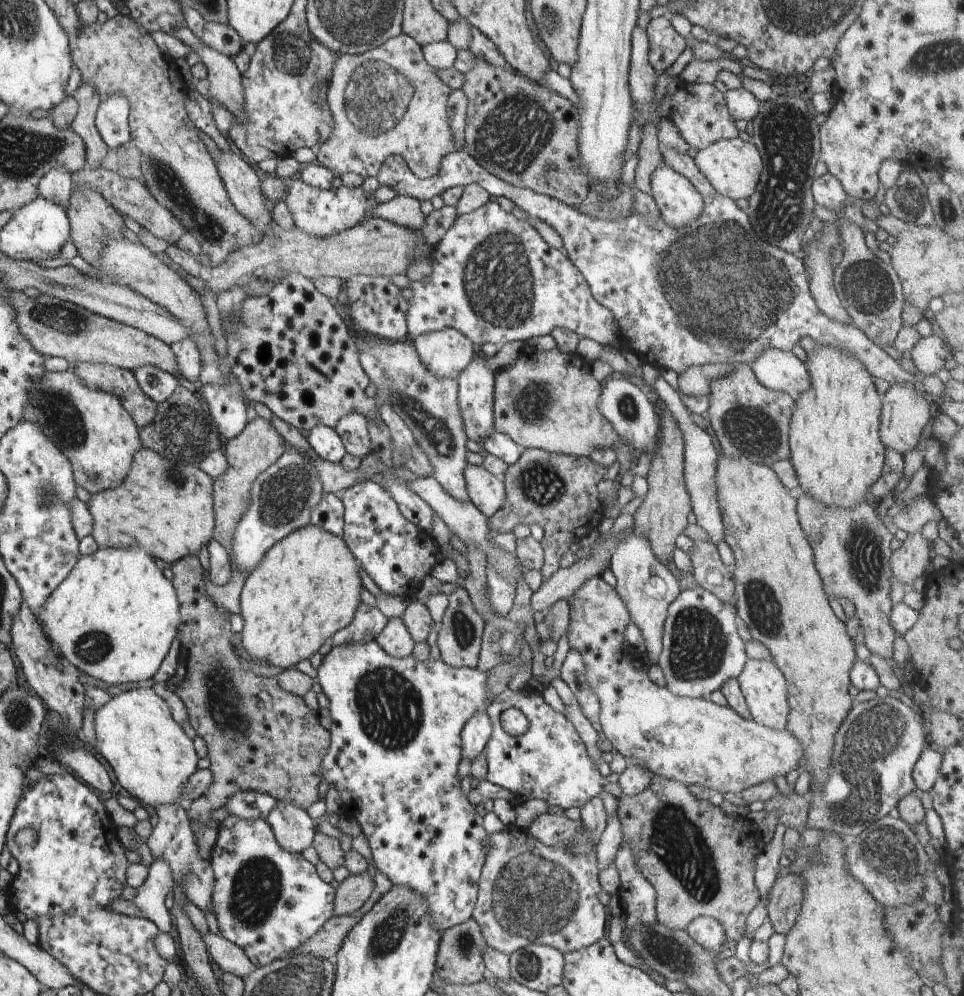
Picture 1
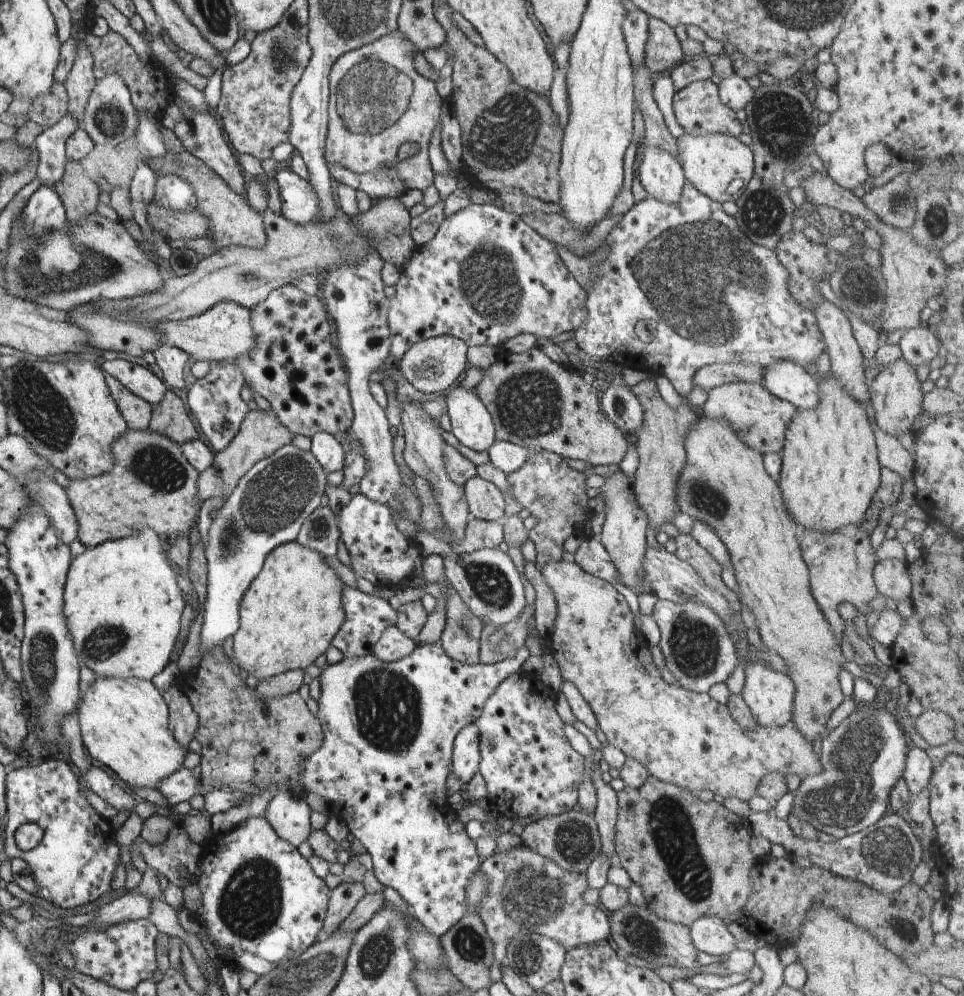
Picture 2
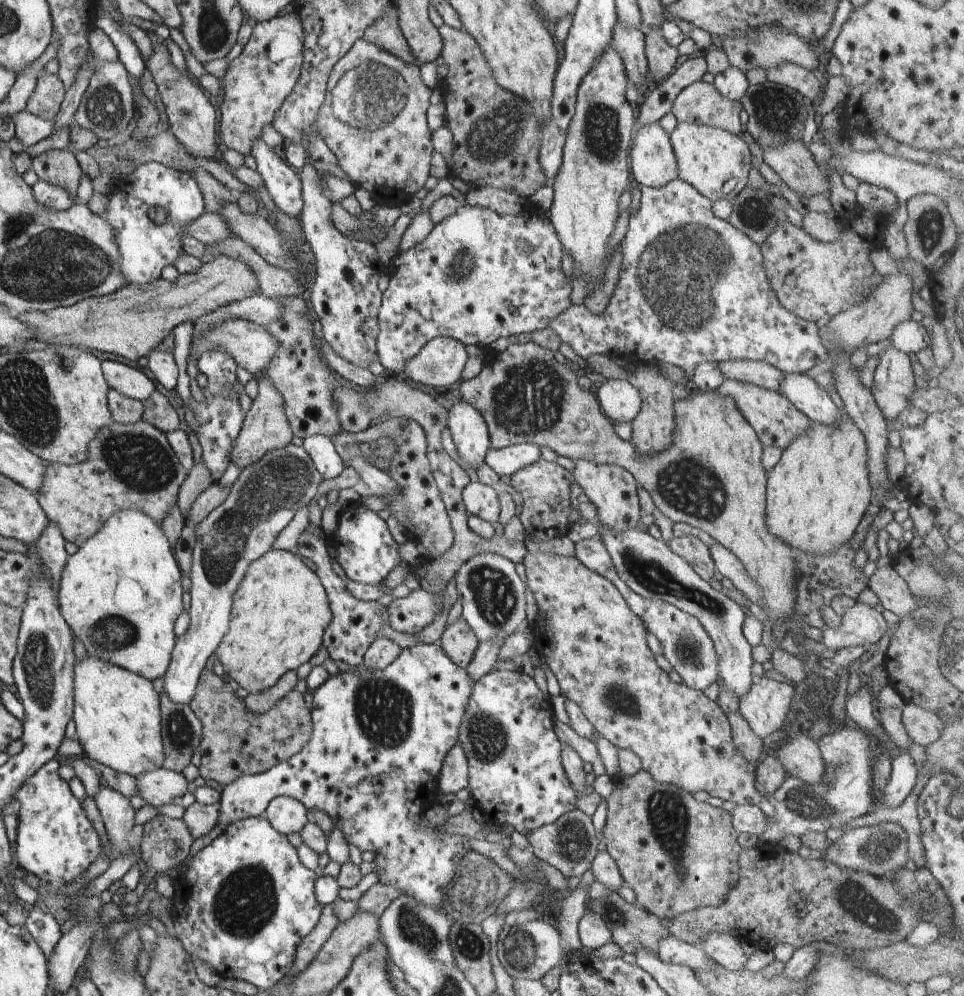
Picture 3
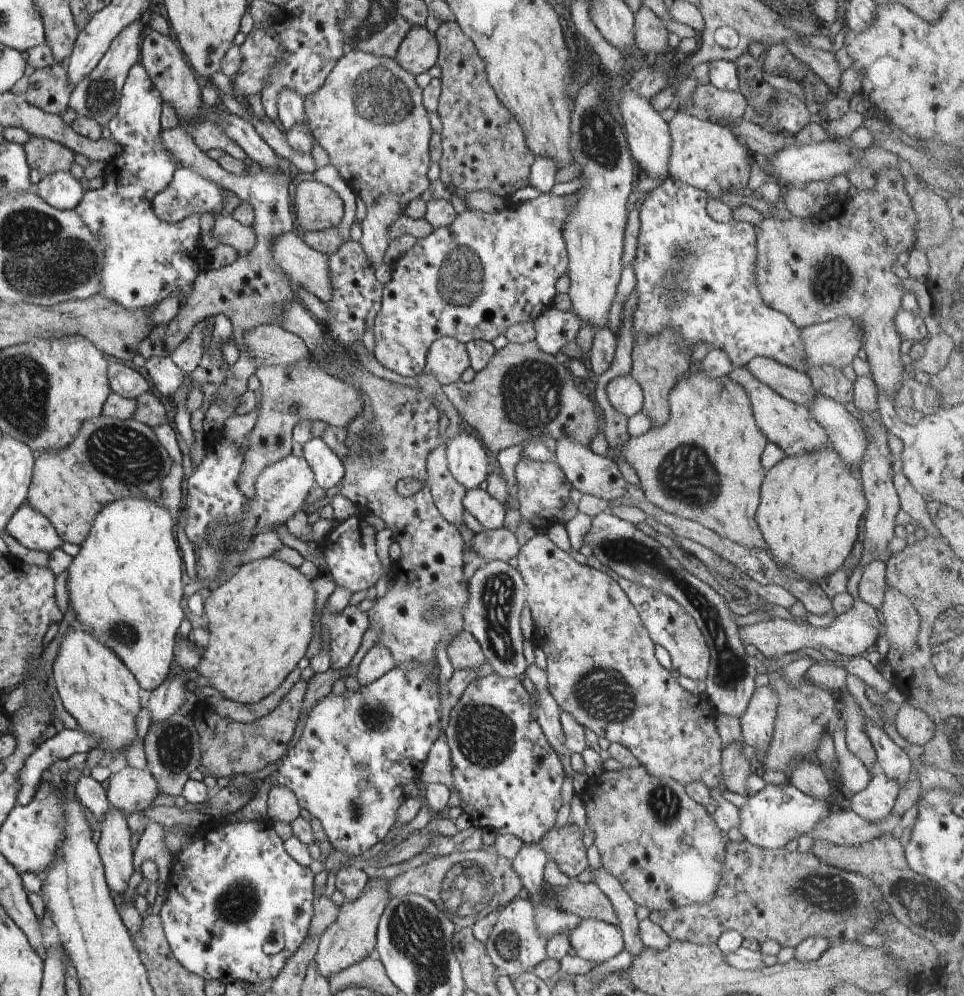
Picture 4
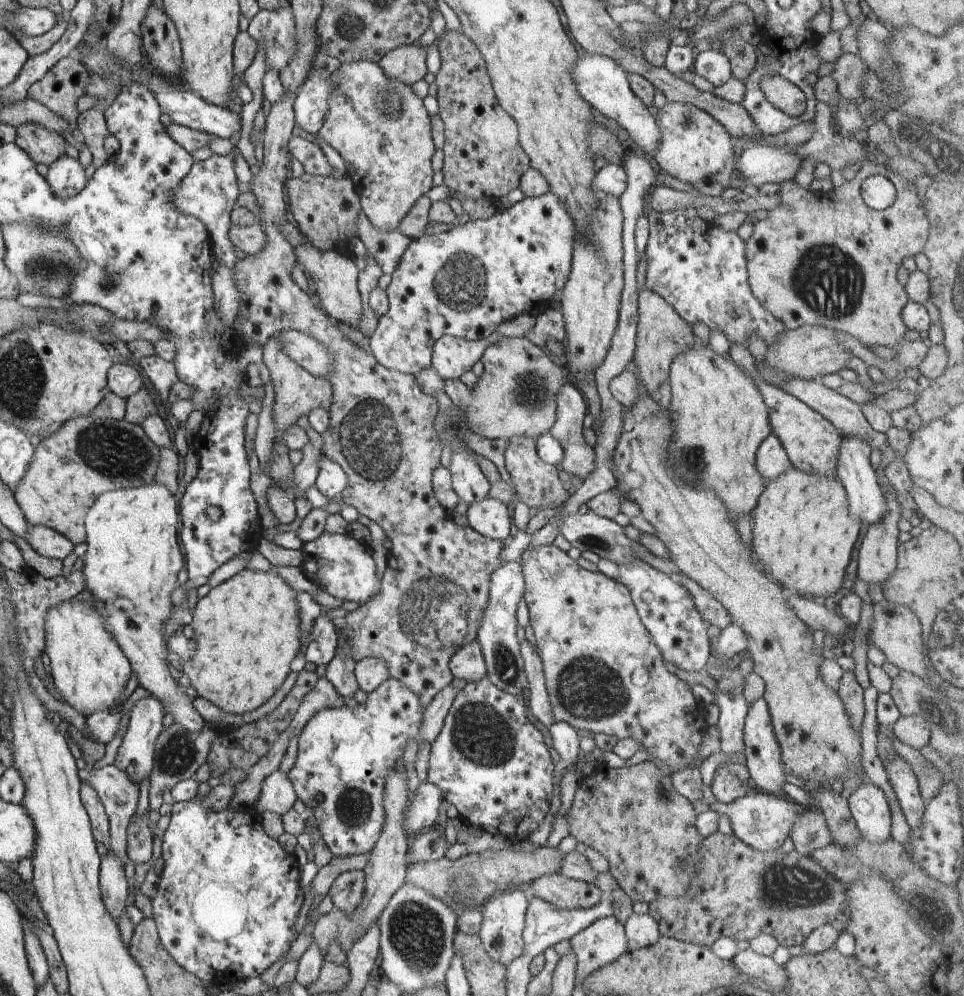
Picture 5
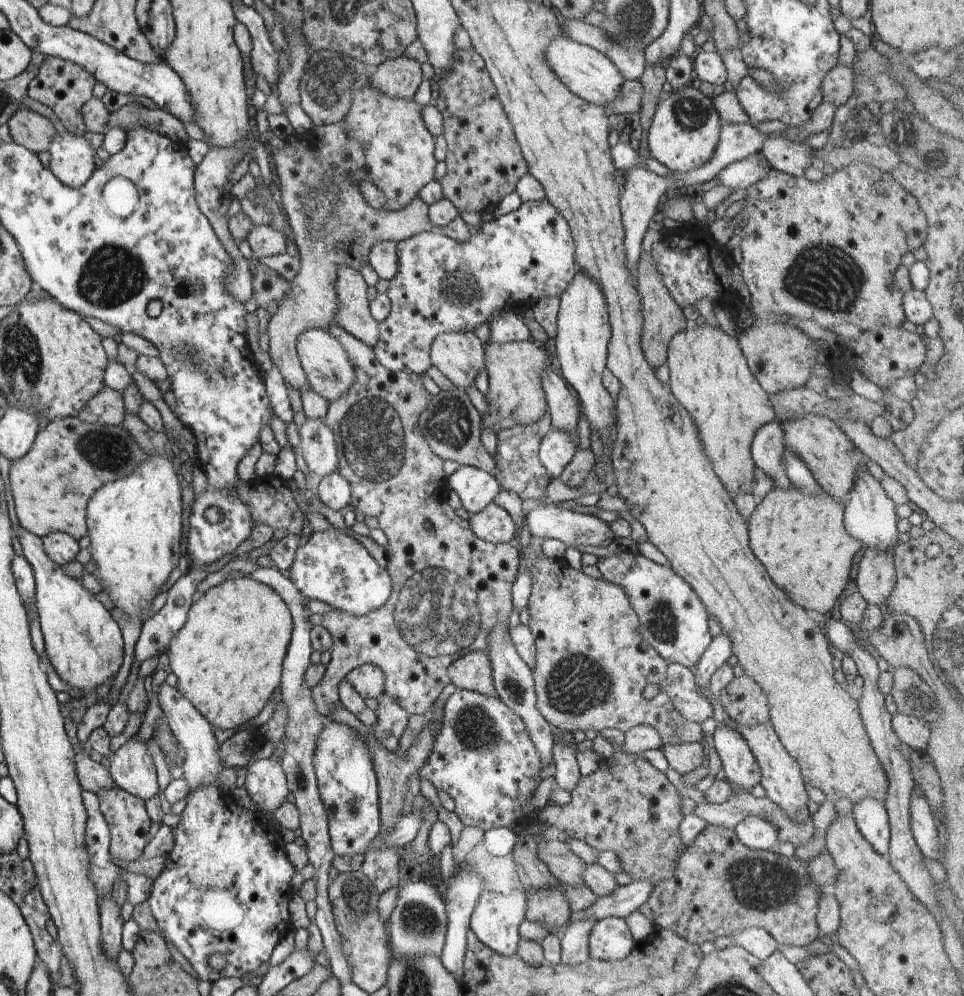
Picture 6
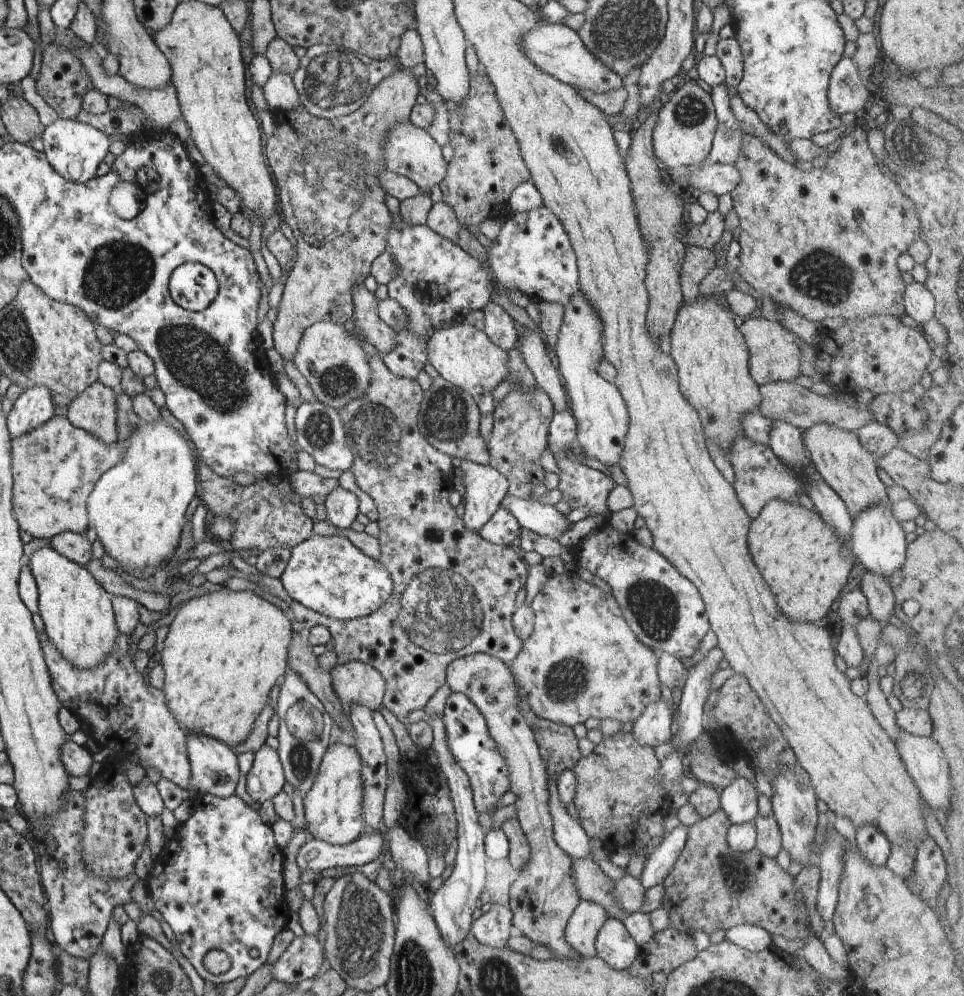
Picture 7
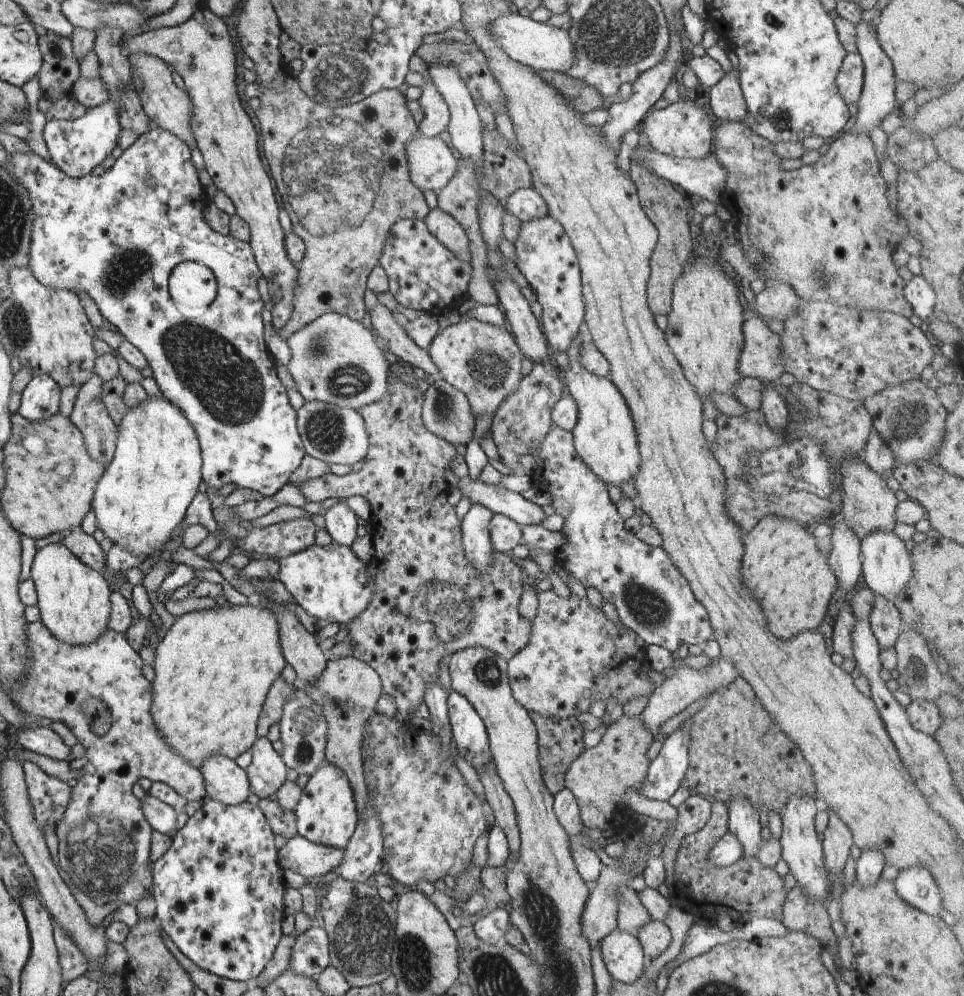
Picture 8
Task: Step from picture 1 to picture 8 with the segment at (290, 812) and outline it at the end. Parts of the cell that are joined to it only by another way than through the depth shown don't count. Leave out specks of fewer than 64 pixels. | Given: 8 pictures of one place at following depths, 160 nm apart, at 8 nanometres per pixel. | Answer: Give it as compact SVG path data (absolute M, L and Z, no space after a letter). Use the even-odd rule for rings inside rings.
M258 737L252 748L252 762L246 769L251 794L268 799L287 781L286 763L267 737Z

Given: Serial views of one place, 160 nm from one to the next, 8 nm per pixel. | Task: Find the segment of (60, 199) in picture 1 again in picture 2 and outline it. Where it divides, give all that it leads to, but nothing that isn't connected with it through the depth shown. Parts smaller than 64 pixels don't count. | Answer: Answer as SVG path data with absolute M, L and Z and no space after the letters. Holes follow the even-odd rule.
M68 112L63 119L35 138L34 144L39 151L37 178L42 185L54 188L62 184L68 161L67 140L77 128L77 118Z

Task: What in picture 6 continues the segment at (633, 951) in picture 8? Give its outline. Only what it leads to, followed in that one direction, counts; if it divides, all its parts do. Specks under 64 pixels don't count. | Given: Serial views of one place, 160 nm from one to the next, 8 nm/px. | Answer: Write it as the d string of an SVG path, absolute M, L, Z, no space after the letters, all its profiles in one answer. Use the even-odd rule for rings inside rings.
M608 917L593 924L589 934L589 958L617 961L626 958L635 947L623 918Z

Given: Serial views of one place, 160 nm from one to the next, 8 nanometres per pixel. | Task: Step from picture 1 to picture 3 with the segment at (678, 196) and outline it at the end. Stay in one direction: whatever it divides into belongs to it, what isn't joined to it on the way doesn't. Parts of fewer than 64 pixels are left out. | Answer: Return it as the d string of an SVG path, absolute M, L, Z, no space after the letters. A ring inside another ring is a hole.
M659 123L644 125L631 140L630 164L640 186L663 187L678 178L678 163L667 132Z

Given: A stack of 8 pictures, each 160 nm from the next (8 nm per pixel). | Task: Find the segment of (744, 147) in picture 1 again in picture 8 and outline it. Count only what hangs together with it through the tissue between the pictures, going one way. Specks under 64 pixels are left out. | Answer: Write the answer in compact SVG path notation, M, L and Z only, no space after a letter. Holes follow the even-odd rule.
M703 94L694 101L683 98L677 102L671 102L662 110L650 112L642 121L639 129L648 137L651 147L659 153L681 159L704 157L712 152L714 146L712 134L715 125L715 118L704 107L704 102Z

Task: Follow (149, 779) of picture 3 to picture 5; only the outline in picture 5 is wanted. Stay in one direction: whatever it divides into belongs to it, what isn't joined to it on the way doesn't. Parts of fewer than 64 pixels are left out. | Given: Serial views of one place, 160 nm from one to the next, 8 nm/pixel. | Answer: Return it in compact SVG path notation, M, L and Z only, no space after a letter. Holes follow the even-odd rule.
M106 765L105 767L95 766L80 770L80 778L89 782L98 793L100 800L105 806L106 814L109 818L109 838L108 848L112 851L125 866L127 861L127 828L135 814L136 804L138 800L139 786L137 782L132 782L129 776L122 772L116 765Z

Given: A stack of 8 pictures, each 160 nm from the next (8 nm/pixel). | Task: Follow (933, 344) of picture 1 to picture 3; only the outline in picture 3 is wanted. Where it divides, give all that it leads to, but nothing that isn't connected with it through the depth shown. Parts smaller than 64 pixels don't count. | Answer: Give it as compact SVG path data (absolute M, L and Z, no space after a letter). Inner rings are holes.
M904 321L893 330L890 338L892 346L900 352L916 354L922 348L931 346L932 336L929 329L925 329L920 322Z

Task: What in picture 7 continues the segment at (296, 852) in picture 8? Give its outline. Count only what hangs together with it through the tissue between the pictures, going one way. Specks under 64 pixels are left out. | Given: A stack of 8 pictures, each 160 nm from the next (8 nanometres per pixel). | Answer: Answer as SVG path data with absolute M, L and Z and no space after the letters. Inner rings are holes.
M380 831L364 833L350 844L340 846L325 843L320 839L308 838L297 854L297 865L300 870L322 872L337 866L364 866L380 858L384 850L387 835Z

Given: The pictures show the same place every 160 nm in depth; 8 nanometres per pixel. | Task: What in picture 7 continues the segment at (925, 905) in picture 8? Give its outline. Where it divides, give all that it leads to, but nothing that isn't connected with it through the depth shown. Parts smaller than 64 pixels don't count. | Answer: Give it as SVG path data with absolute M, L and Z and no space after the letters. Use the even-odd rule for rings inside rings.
M928 834L917 845L913 876L906 880L915 895L932 904L946 881L946 861L940 846Z

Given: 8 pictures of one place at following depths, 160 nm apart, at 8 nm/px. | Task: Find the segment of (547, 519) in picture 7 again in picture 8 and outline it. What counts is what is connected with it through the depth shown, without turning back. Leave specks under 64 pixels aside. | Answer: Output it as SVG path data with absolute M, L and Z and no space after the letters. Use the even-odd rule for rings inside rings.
M464 478L458 484L458 488L472 503L482 503L493 513L508 515L522 528L526 525L541 525L547 517L541 506L524 498L521 493L506 487L500 488L479 478Z

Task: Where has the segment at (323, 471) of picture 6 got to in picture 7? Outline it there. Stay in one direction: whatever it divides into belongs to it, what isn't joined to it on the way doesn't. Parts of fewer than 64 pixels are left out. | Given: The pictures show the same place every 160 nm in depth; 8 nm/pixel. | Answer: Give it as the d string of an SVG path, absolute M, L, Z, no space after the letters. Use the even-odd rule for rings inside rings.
M318 400L313 403L304 401L297 408L294 422L297 444L315 460L315 464L321 464L330 470L340 470L340 472L351 468L355 456L338 409L322 404Z

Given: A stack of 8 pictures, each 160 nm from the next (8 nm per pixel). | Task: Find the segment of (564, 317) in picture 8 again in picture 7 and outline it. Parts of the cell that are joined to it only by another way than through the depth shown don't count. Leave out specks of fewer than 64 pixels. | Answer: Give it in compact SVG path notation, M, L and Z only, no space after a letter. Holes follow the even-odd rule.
M385 193L384 203L390 215L390 232L386 251L390 253L397 268L397 275L387 284L388 294L403 308L407 317L405 330L395 338L397 345L382 360L388 370L399 377L416 379L418 373L428 363L427 342L433 332L445 329L452 322L463 322L472 310L482 310L492 302L494 293L500 290L522 290L527 297L536 301L558 303L565 308L571 298L580 292L577 256L572 248L569 233L560 219L548 207L542 206L528 212L517 212L501 226L500 233L490 246L486 247L486 262L471 257L455 242L440 236L428 225L408 225L400 216L400 201Z

